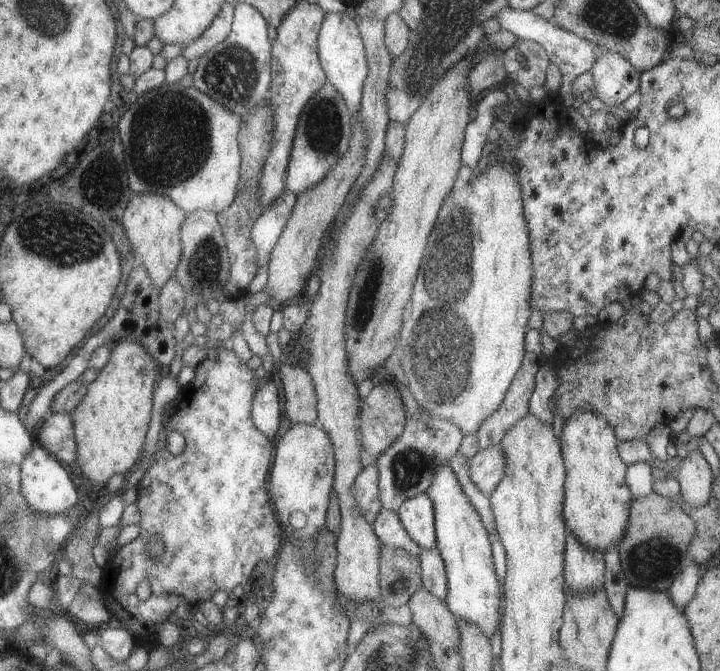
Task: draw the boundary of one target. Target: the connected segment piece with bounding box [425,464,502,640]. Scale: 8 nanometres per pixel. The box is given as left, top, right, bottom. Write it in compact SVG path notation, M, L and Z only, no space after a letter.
M440 464L436 468L436 478L425 494L432 498L434 504L437 548L446 564L448 594L445 602L448 609L456 619L464 620L466 624L476 624L480 632L484 632L486 638L491 640L502 622L499 613L502 594L482 518L464 494L456 474L448 464Z

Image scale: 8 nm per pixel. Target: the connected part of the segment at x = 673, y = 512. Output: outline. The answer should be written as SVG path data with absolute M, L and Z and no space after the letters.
M654 491L649 496L633 498L628 528L618 544L622 571L629 586L669 592L674 580L691 562L689 548L696 528L694 520L675 498L660 496Z

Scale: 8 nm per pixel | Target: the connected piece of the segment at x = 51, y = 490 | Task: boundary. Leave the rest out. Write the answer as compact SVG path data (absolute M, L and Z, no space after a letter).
M35 443L30 452L26 452L21 465L20 496L26 498L32 512L44 516L66 516L70 508L78 504L78 490L66 466L60 463L46 448Z

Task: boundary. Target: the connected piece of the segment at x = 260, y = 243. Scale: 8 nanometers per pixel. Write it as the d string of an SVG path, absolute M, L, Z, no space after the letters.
M286 189L262 211L254 223L251 240L256 246L256 266L258 268L269 264L268 260L270 260L272 250L282 235L296 203L297 196Z

